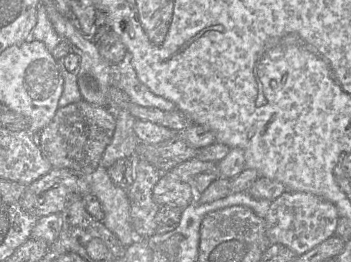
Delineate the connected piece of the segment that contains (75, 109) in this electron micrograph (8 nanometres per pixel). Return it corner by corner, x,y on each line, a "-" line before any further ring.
82,99
59,107
50,123
35,135
35,142
52,168
69,168
92,174
99,166
103,153
111,142
115,125
115,116
110,109
93,105

